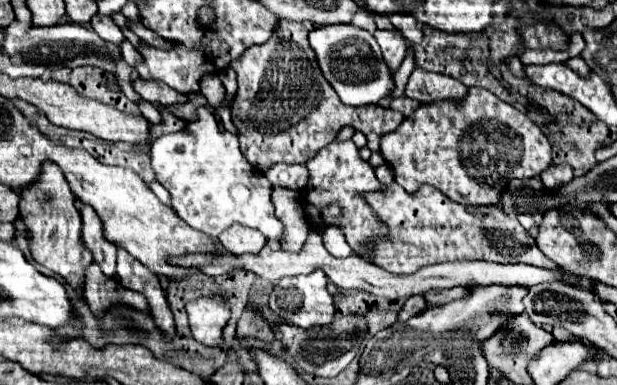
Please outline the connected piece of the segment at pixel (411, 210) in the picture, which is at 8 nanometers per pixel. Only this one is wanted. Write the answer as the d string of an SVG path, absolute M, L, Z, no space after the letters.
M389 184L385 192L369 192L367 202L377 216L389 226L389 240L379 240L369 246L377 266L391 274L413 274L415 270L441 264L449 260L533 260L531 266L559 270L561 278L567 276L553 260L549 260L535 244L535 238L519 224L517 218L507 216L501 208L475 208L463 206L423 184L417 194L409 194L399 184Z

